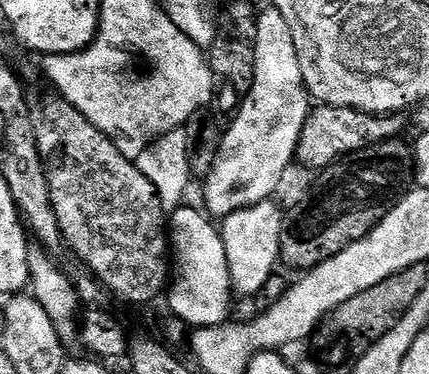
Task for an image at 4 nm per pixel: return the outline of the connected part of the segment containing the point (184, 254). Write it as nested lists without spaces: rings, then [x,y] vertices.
[[[180,206],[170,213],[170,251],[173,253],[173,279],[166,293],[167,304],[174,315],[192,329],[212,328],[232,319],[231,267],[222,231],[215,228],[212,217],[206,211]]]

